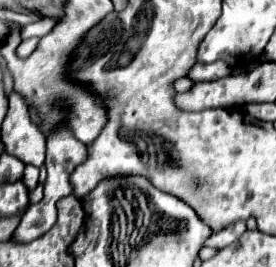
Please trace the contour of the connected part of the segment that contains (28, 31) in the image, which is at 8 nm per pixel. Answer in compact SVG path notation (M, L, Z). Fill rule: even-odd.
M44 18L37 22L25 25L21 31L21 39L25 40L33 37L41 39L53 29L55 24L55 19Z

